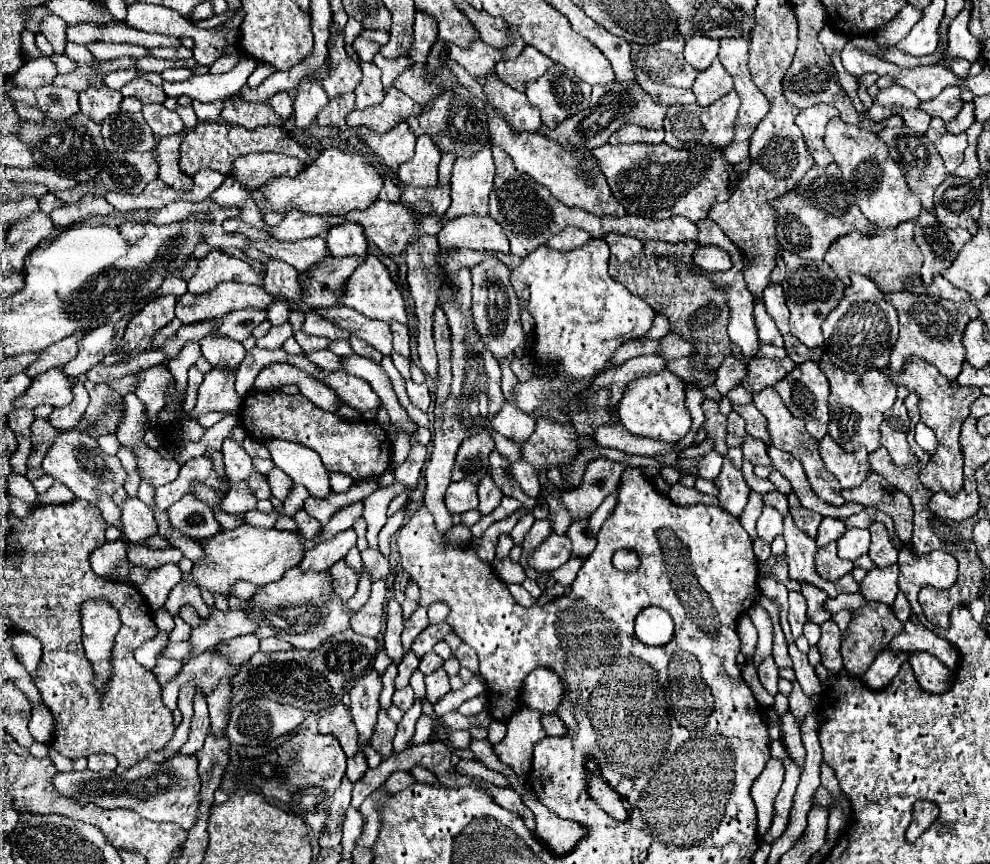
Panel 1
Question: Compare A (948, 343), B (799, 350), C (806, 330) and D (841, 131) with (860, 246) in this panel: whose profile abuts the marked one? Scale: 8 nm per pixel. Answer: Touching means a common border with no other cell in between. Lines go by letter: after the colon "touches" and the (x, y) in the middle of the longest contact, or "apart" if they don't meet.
A: touches (895, 292)
B: apart
C: touches (835, 272)
D: touches (895, 226)

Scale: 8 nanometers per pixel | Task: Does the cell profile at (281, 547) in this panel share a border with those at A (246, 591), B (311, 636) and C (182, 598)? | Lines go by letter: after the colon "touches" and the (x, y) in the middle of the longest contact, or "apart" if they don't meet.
A: touches (243, 581)
B: touches (281, 577)
C: touches (192, 581)

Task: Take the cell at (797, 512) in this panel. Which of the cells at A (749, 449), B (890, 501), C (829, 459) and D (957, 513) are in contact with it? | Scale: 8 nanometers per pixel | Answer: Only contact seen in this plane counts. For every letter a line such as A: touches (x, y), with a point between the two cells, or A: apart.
A: apart
B: apart
C: apart
D: apart

